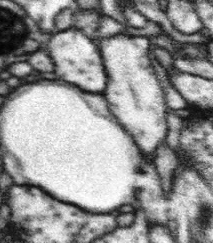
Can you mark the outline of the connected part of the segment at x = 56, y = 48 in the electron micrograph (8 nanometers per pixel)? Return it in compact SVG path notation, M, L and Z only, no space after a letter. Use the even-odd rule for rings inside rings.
M71 27L65 31L56 31L50 34L49 43L47 43L47 54L54 61L58 78L67 83L79 85L83 91L89 93L103 93L103 89L107 86L107 72L103 65L103 59L95 41L90 38L81 29Z

